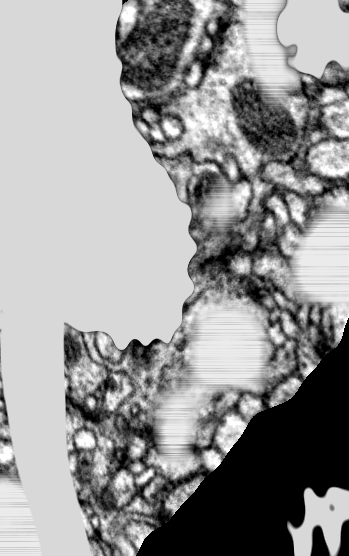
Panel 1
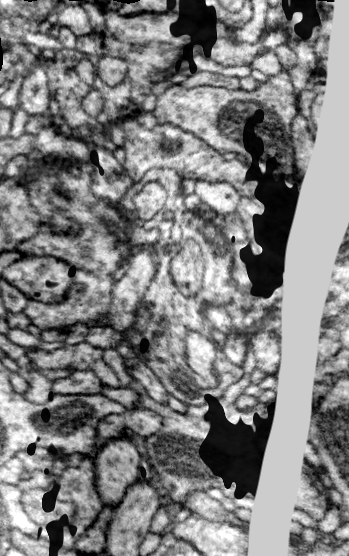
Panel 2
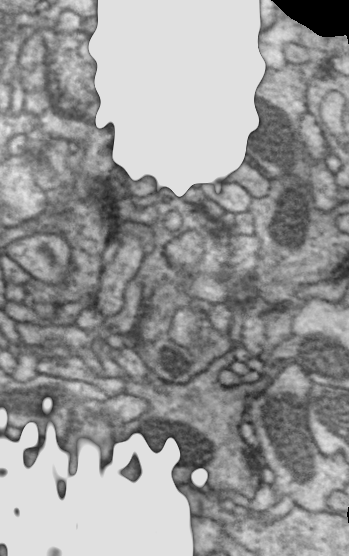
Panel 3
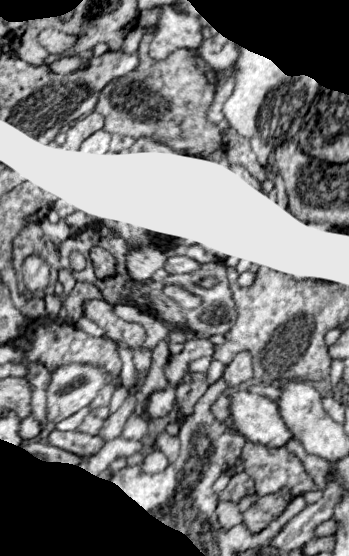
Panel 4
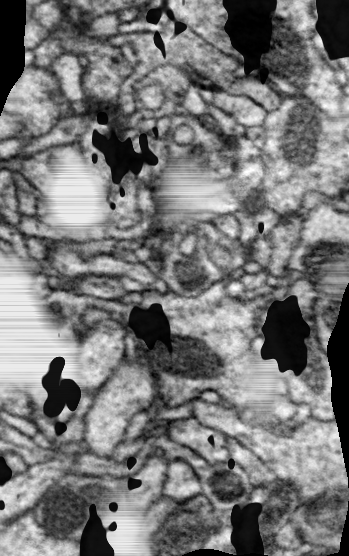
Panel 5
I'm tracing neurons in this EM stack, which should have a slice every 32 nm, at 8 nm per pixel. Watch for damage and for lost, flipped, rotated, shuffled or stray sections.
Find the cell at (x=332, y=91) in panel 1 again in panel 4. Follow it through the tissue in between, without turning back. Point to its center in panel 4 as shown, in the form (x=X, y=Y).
(x=335, y=410)

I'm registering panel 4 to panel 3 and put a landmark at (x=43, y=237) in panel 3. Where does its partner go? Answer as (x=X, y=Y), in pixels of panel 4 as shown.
(x=52, y=389)

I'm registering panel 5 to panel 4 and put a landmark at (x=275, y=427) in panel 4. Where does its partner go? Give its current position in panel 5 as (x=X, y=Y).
(x=98, y=377)

